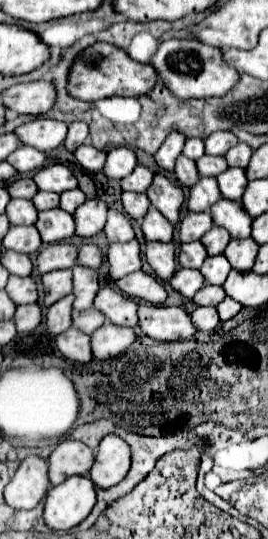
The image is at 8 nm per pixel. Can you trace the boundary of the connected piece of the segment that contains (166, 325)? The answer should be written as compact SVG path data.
M142 301L138 305L138 327L154 341L182 341L192 339L196 333L186 309Z

